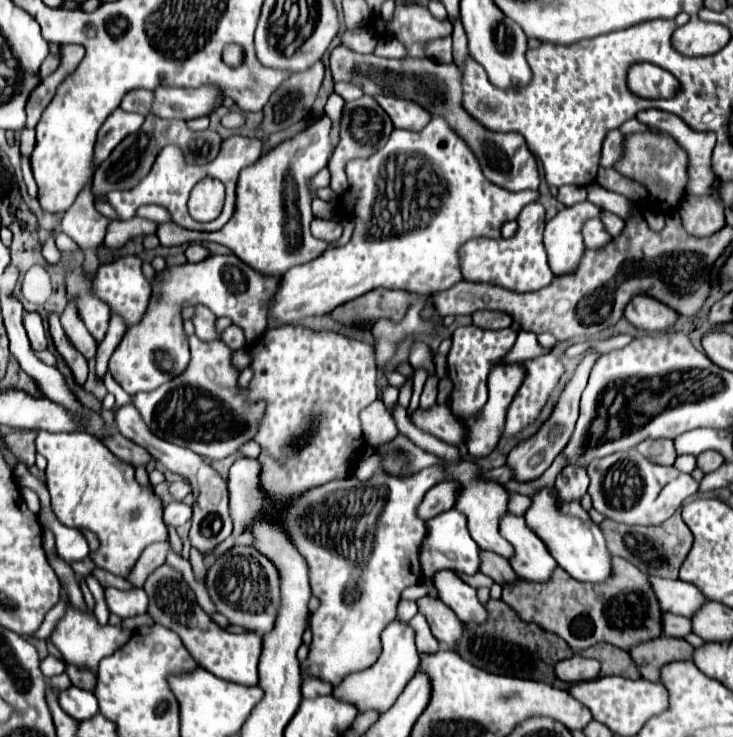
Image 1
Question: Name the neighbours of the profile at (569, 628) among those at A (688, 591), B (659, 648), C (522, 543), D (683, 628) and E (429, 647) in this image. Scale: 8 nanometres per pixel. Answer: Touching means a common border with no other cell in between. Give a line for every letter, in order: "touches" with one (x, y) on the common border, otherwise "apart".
A: touches (654, 593)
B: touches (645, 641)
C: touches (538, 582)
D: touches (661, 624)
E: apart

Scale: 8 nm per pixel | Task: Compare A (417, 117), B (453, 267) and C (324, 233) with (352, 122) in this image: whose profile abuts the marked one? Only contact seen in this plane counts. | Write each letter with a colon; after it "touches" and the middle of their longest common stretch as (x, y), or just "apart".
A: touches (385, 111)
B: touches (363, 158)
C: apart

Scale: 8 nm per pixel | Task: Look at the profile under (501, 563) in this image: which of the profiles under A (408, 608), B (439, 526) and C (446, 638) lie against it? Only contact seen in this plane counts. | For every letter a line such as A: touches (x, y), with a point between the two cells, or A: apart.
A: apart
B: touches (479, 560)
C: apart

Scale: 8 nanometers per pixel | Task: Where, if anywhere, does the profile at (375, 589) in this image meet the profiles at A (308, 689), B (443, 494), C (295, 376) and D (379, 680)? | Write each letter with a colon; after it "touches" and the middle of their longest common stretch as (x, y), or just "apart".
A: touches (319, 679)
B: touches (422, 499)
C: touches (329, 480)
D: touches (374, 662)

